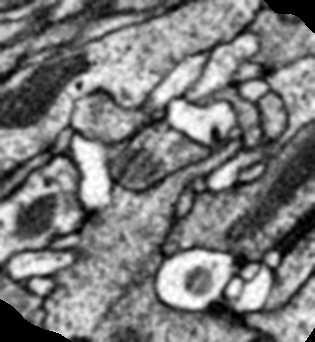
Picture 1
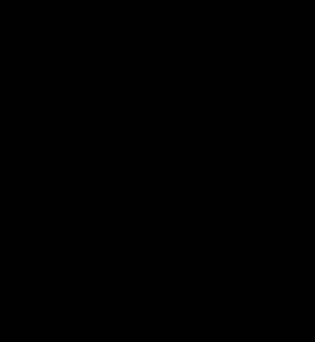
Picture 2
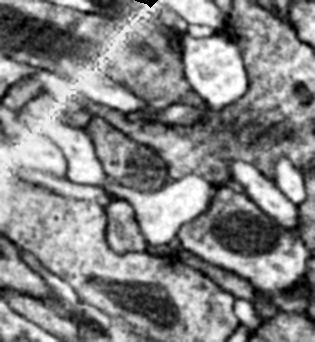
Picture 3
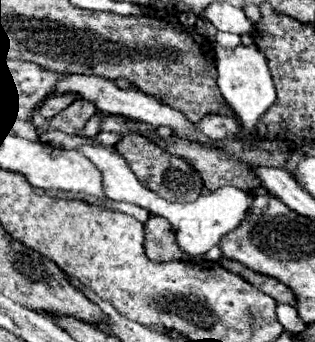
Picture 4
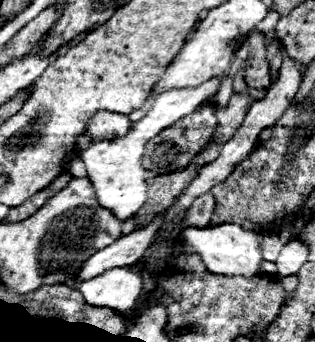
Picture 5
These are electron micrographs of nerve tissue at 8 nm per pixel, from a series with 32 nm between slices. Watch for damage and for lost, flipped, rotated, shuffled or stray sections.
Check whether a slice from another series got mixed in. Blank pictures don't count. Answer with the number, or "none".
none

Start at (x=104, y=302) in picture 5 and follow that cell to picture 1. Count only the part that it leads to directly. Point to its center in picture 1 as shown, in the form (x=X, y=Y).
(x=41, y=286)

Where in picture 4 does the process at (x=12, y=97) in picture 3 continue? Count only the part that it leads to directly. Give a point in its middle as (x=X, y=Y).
(x=56, y=103)

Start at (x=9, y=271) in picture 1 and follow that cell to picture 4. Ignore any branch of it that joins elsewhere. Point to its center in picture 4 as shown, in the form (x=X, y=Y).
(x=280, y=183)

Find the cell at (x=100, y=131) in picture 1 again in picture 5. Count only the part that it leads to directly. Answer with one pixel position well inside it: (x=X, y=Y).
(x=104, y=125)

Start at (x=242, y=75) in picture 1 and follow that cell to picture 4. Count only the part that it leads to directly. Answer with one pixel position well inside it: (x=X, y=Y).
(x=27, y=130)

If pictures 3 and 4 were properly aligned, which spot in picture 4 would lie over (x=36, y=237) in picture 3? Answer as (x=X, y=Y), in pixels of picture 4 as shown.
(x=74, y=253)

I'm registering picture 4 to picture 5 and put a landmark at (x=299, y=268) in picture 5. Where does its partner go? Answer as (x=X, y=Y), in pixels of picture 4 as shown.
(x=235, y=9)

